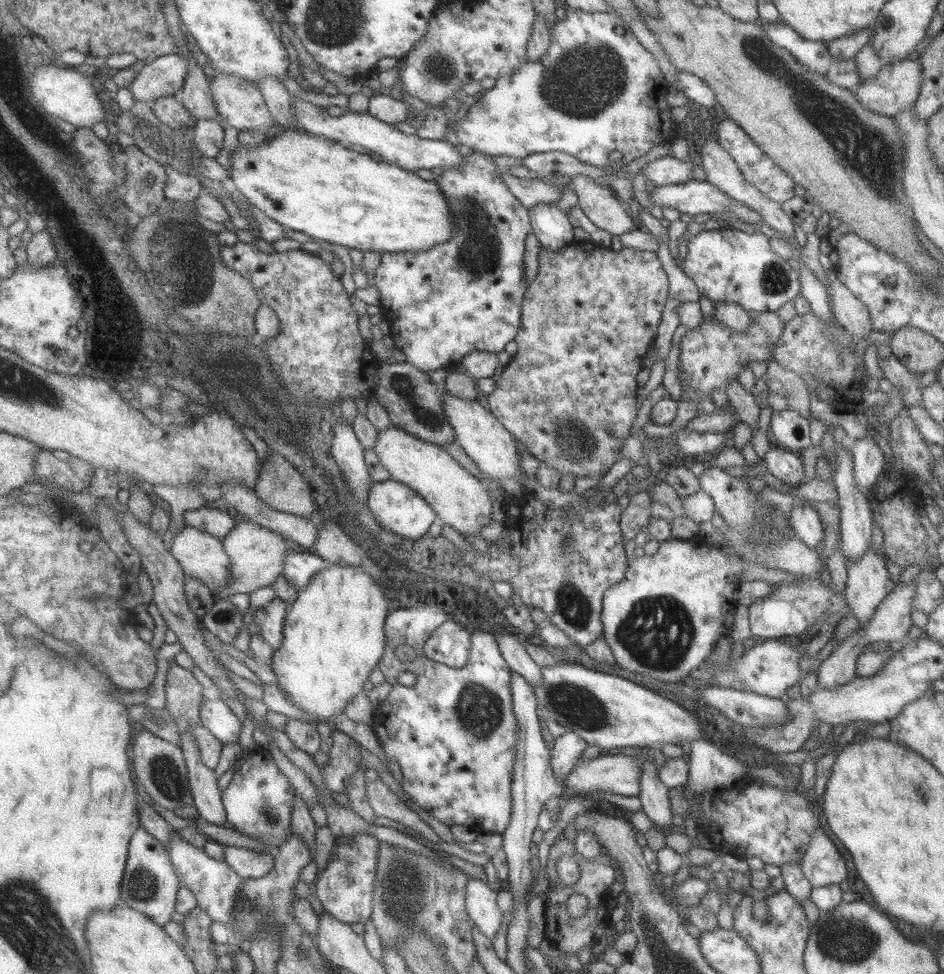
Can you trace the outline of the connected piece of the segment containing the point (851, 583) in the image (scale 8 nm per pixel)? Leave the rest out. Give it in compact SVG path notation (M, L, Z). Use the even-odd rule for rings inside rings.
M873 545L859 559L847 559L847 581L843 591L850 615L861 625L869 620L875 607L894 589L885 567L885 552L877 553Z

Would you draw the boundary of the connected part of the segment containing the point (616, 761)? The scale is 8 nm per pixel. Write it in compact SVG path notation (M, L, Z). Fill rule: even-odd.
M622 753L615 755L600 754L596 758L581 759L575 768L564 780L564 787L574 791L574 795L585 792L597 796L599 792L612 792L625 797L637 797L639 793L639 774L641 760L635 756L626 756Z

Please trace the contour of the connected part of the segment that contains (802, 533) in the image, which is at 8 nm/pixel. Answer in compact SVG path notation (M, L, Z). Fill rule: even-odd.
M809 503L793 504L790 512L791 529L795 536L809 548L815 548L824 532L817 511Z

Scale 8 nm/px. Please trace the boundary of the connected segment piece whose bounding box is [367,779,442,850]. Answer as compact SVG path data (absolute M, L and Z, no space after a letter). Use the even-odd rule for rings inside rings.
M377 779L374 782L368 782L367 795L370 798L371 807L374 808L377 816L396 821L417 832L417 834L431 843L429 848L433 848L433 850L435 850L435 845L442 842L439 834L427 822L423 822L421 816L418 817L405 804L405 801L402 802L399 799L400 795L395 794L389 788L389 784L385 784L383 780Z

